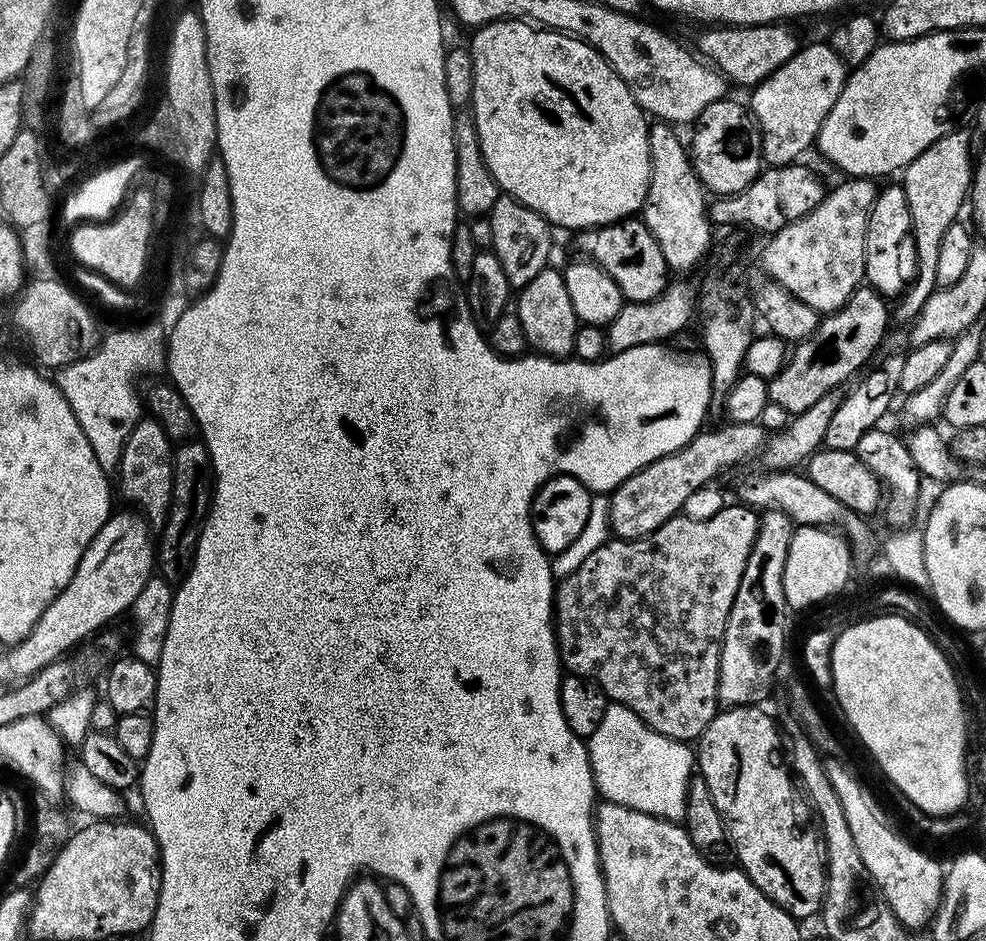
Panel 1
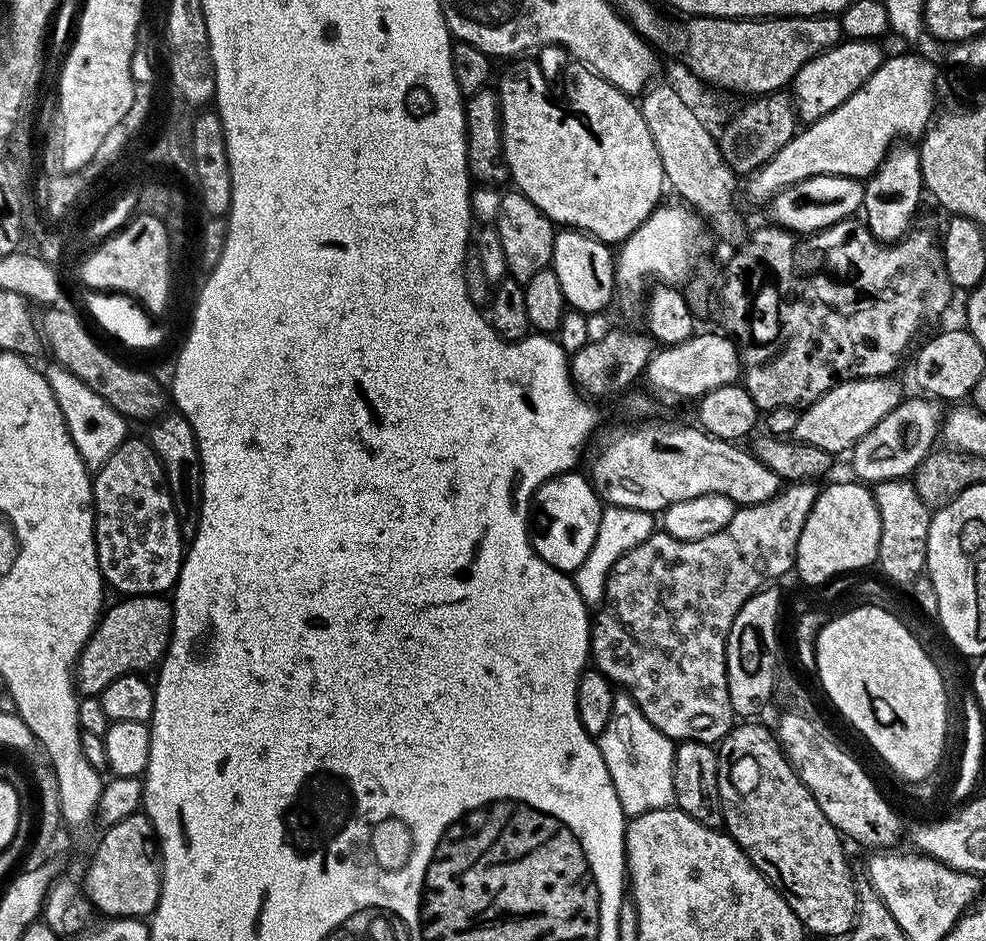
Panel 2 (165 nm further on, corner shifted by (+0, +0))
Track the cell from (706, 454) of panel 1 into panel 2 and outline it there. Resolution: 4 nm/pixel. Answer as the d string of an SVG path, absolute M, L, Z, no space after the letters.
M892 376L847 380L826 390L822 398L799 413L791 439L818 446L818 450L829 454L847 453L862 437L870 434L870 430L874 430L874 426L878 426L878 422L882 422L882 418L886 418L890 410L898 407L905 396L906 392L900 389L899 382Z

